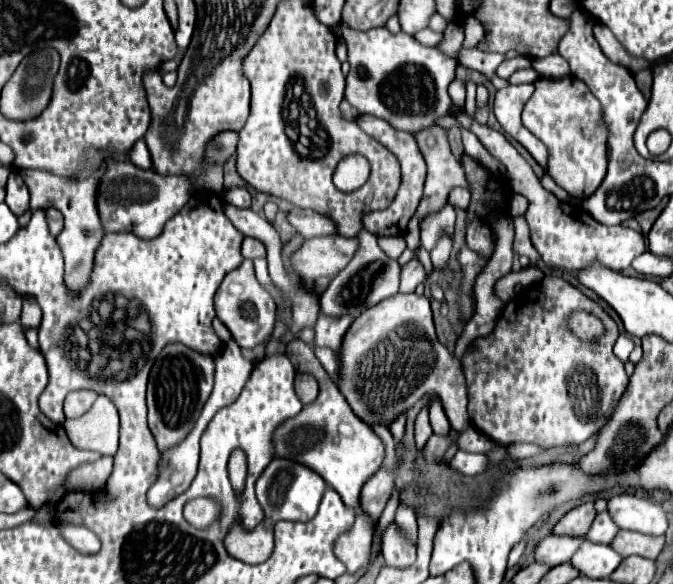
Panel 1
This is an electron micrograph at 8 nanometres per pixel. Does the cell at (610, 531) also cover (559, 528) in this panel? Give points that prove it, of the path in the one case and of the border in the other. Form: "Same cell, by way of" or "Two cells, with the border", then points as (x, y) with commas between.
Two cells, with the border (586, 536), (586, 533), (588, 533), (588, 531), (590, 530), (590, 527), (592, 526), (592, 523), (594, 522), (597, 513)

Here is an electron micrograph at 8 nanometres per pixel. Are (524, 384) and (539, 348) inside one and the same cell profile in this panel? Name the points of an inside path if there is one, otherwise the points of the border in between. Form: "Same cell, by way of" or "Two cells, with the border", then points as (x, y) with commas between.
Same cell, by way of (530, 383), (526, 363)

